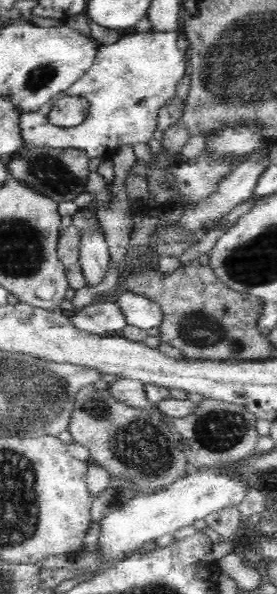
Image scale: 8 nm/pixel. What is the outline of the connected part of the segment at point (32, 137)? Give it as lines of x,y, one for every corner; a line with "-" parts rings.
176,31
136,32
129,35
122,34
121,38
112,45
100,45
92,67
74,85
71,85
66,91
60,91
53,99
62,99
64,96
85,97
91,103
88,117
80,125
66,128
50,123
50,104
44,104
38,108
38,111
22,112
19,126
25,145
28,147
76,148
86,150
90,159
94,157
105,159
120,150
122,145
136,145
136,143
152,141
158,113
162,107
166,107
176,97
176,87
180,85
184,77
186,53
180,51
178,39
180,35

